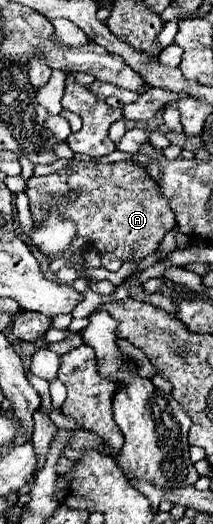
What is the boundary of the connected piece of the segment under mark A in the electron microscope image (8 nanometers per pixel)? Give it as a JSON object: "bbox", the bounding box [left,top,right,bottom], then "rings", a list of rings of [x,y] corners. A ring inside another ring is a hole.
{"bbox":[28,159,174,261],"rings":[[[70,159],[70,163],[52,175],[46,177],[30,177],[28,179],[28,191],[30,197],[30,211],[32,215],[38,215],[46,203],[36,203],[40,199],[46,199],[46,195],[56,203],[58,211],[72,219],[78,227],[78,235],[88,241],[88,245],[100,249],[100,253],[112,251],[118,259],[128,261],[132,255],[146,257],[150,251],[157,249],[160,241],[174,227],[174,213],[168,207],[168,201],[160,195],[160,187],[156,181],[144,171],[144,167],[136,163],[82,163]],[[102,179],[108,179],[102,185]],[[78,191],[76,201],[68,201],[66,193]],[[102,239],[108,245],[102,245]]]}

